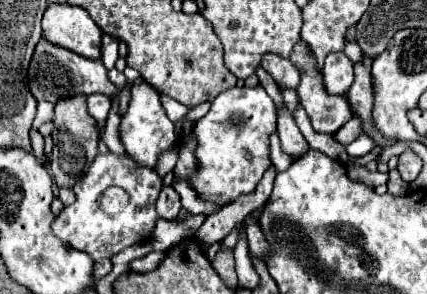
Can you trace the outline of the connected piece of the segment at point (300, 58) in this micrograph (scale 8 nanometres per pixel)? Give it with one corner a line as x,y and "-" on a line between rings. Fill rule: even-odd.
302,40
296,44
290,58
302,72
302,80
300,80
300,86
296,88
296,92
298,92
298,98
304,106
304,110
308,112
308,116
312,120
312,128
316,132
334,134
352,116
350,104
342,96
330,96
324,90
322,74
318,72
316,62

